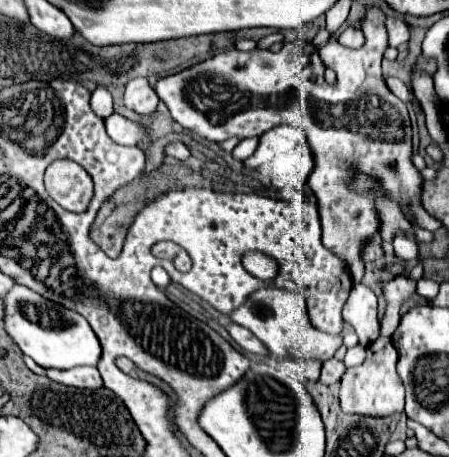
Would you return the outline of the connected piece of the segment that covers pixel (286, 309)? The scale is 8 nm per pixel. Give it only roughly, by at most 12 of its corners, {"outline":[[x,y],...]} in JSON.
{"outline":[[275,287],[231,313],[305,389],[343,343],[313,329],[301,295]]}

